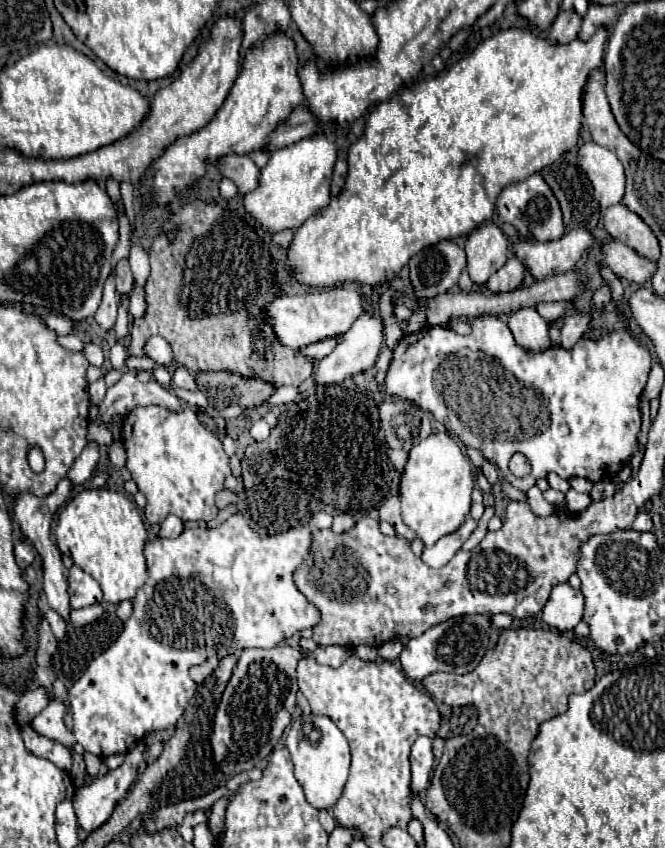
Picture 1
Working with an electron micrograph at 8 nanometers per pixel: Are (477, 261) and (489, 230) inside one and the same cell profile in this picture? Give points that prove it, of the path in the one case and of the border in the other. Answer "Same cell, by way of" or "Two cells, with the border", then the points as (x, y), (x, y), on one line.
Same cell, by way of (483, 245)

